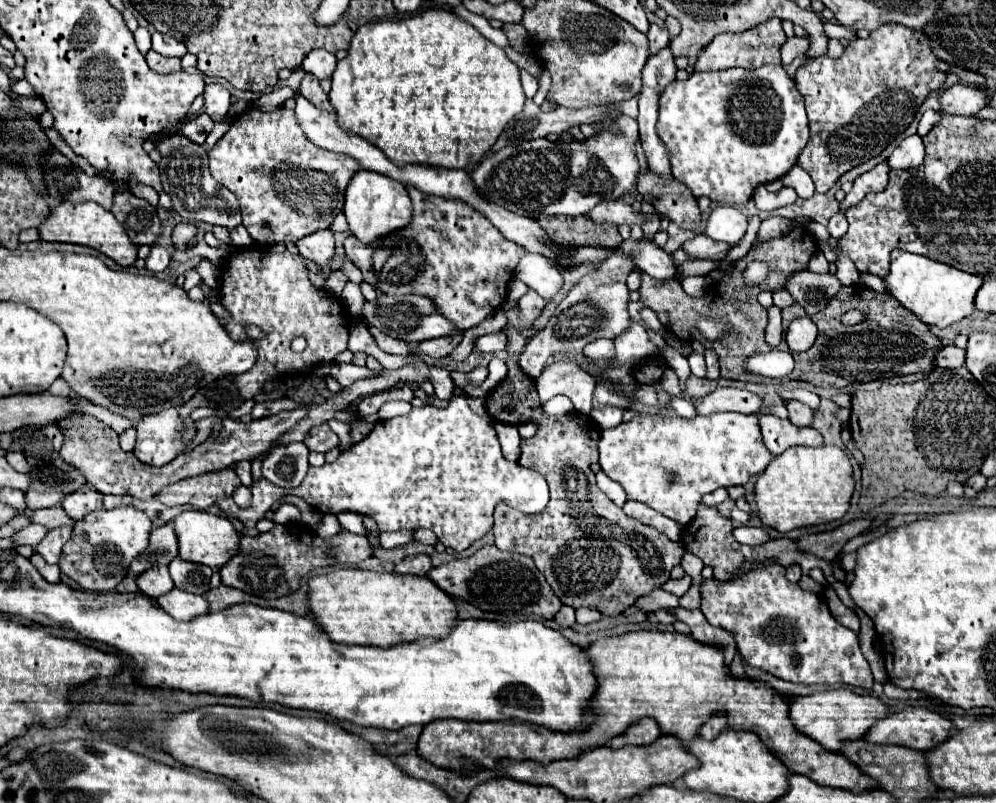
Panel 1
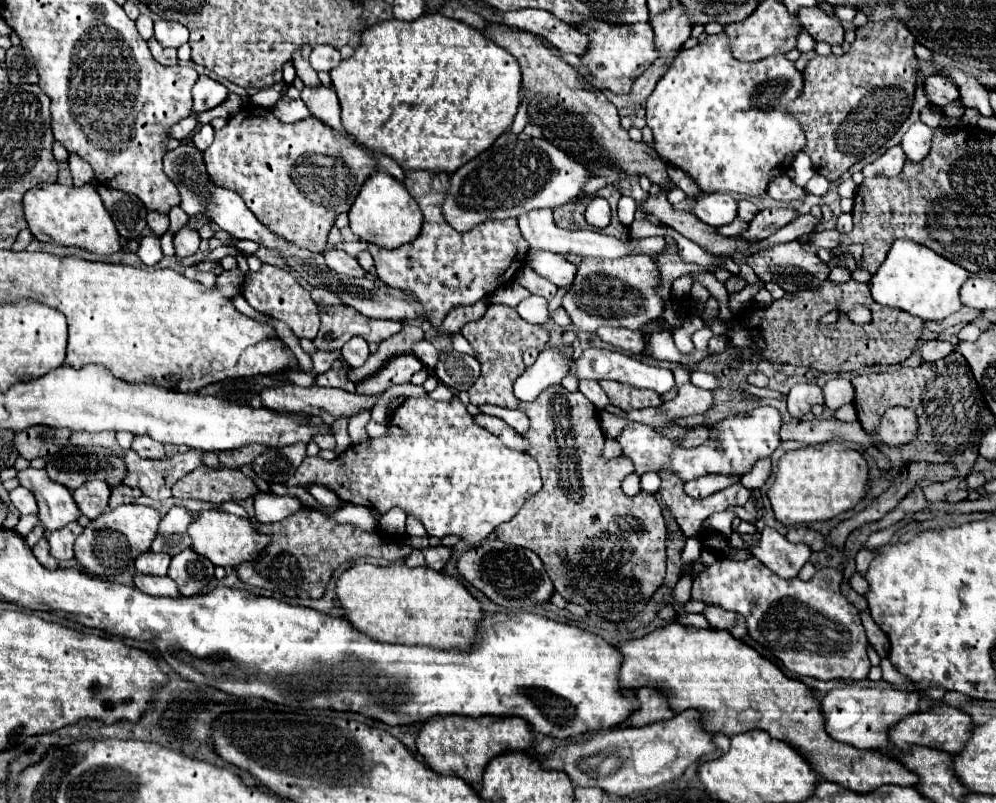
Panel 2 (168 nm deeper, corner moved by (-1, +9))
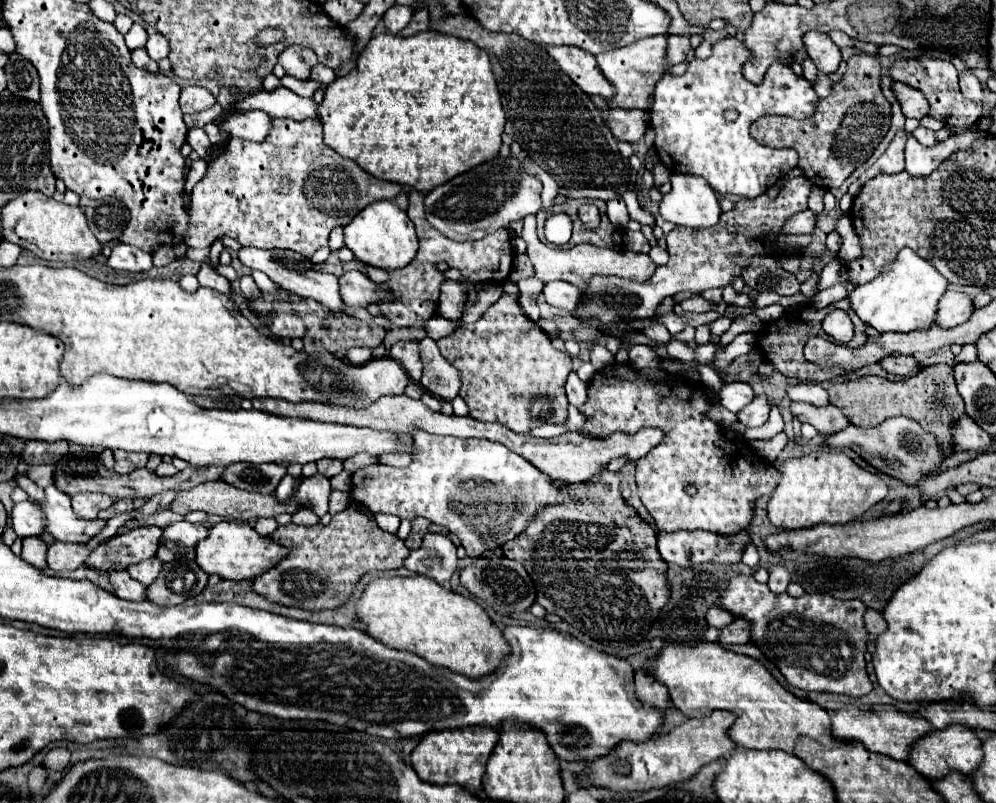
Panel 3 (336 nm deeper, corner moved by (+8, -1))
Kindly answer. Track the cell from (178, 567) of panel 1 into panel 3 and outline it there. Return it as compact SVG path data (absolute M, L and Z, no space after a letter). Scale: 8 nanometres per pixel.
M194 560L166 562L158 578L148 586L146 598L158 606L182 604L206 588L208 574Z

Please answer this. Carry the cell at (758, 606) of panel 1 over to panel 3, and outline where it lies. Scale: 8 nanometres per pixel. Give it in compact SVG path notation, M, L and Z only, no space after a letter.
M732 576L726 582L726 588L720 596L720 608L728 610L730 614L744 618L750 622L750 640L756 648L762 650L762 654L778 666L782 676L788 680L790 686L804 686L802 690L814 690L814 692L836 692L836 694L848 694L848 696L864 696L872 690L872 682L868 680L866 672L866 642L868 632L864 630L864 610L866 606L860 600L838 600L834 596L816 592L816 594L804 594L800 598L794 598L790 594L774 594L766 584L760 584L754 580L754 576Z

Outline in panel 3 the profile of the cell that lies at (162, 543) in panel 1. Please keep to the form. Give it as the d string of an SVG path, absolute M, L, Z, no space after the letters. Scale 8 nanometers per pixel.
M172 522L164 528L164 534L158 544L156 558L160 562L172 560L194 560L194 544L208 536L208 528L192 522Z

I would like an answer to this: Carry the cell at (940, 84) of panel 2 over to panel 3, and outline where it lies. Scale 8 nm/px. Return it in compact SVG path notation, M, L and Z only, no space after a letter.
M894 82L892 88L894 88L894 92L900 100L900 106L902 106L902 112L904 112L906 118L918 118L920 120L922 116L928 114L930 104L928 104L926 96L922 94L922 90L912 88L904 82Z

